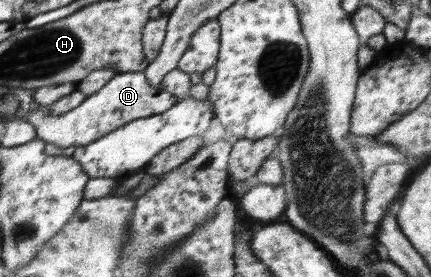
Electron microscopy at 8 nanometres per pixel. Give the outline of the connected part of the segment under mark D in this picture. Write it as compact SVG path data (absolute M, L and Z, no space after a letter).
M144 72L117 73L99 90L86 95L79 106L60 115L52 115L48 108L37 108L24 120L35 127L37 141L58 147L85 146L138 118L161 114L175 105L176 98L160 86L149 84Z

